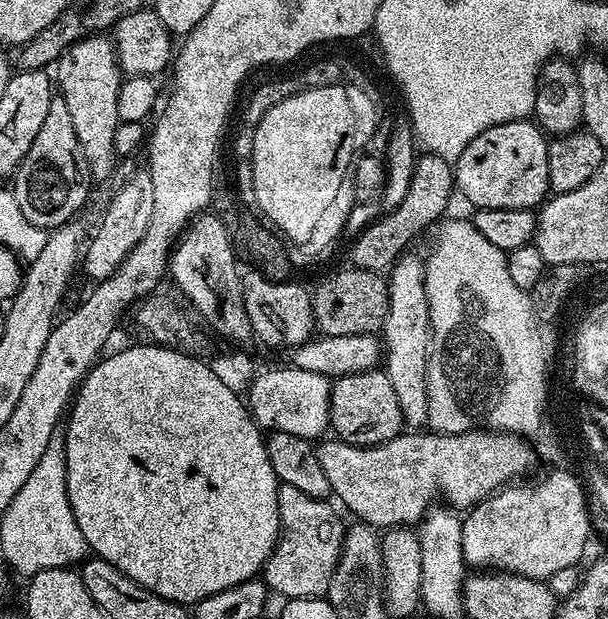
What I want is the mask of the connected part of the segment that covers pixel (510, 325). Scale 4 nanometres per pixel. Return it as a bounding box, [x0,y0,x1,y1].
[425,221,543,434]

